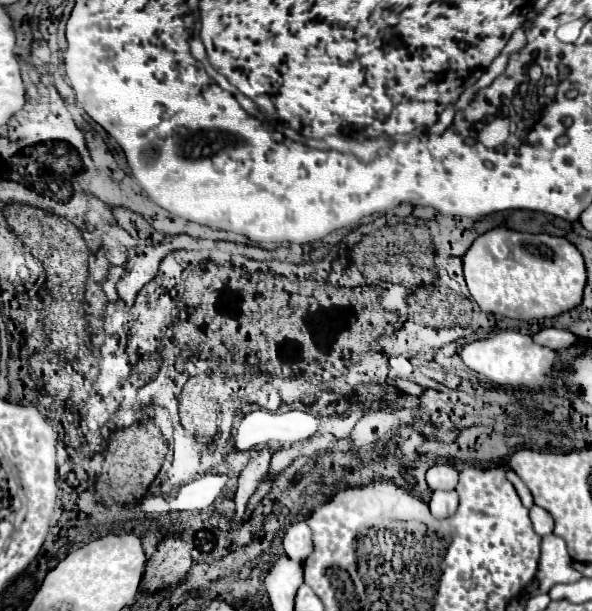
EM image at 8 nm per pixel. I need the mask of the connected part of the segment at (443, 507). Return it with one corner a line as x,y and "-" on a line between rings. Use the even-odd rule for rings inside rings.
434,491
432,499
430,499
430,513
434,519
446,519
452,517
458,505
458,497
456,491

